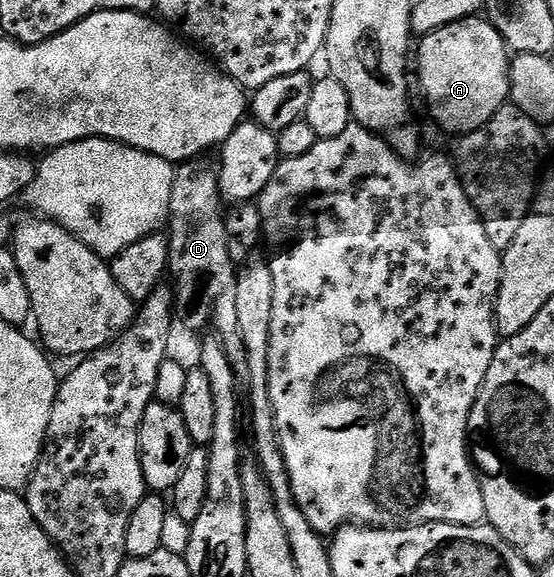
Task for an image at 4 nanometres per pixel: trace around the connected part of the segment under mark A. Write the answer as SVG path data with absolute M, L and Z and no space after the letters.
M474 17L471 19L460 19L455 21L451 25L447 25L443 29L435 29L435 33L424 36L420 40L421 48L416 48L415 59L417 55L417 71L415 71L416 78L421 81L421 88L425 94L425 102L427 104L428 110L433 111L433 115L437 118L437 123L441 127L446 127L449 131L457 131L456 133L464 133L467 131L474 131L479 129L485 123L490 123L490 121L495 117L495 113L501 107L506 106L510 102L509 97L509 64L511 62L511 52L508 47L506 47L503 37L499 32L497 32L492 25L489 24L488 18L485 17Z

